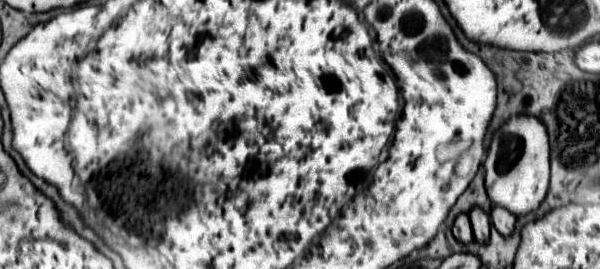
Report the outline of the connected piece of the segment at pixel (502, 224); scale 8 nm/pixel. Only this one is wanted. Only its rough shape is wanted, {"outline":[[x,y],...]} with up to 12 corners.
{"outline":[[493,207],[491,221],[503,237],[513,235],[515,217]]}

